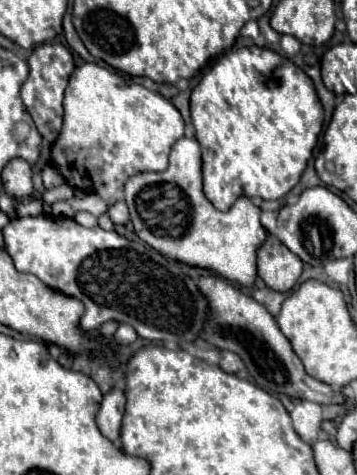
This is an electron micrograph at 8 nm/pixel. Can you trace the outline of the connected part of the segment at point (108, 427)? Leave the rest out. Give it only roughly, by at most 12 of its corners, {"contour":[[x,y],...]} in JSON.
{"contour":[[124,391],[104,395],[96,425],[106,439],[120,445]]}

